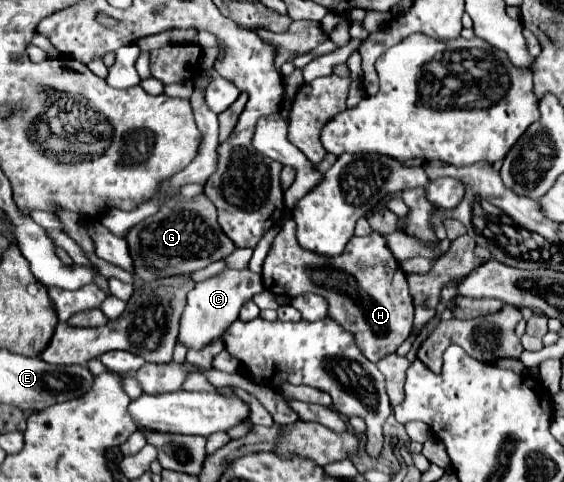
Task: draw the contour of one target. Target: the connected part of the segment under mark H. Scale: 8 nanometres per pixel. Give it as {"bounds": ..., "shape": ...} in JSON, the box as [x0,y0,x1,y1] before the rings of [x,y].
{"bounds":[263,218,413,362],"shape":[[[289,218],[281,232],[277,234],[269,256],[265,258],[263,264],[263,282],[265,288],[275,294],[275,296],[297,296],[303,292],[317,292],[319,296],[327,298],[329,302],[329,318],[333,318],[339,326],[343,326],[345,330],[353,332],[355,344],[359,346],[359,350],[363,352],[363,356],[371,362],[379,362],[381,358],[385,358],[387,354],[393,354],[409,336],[409,330],[413,326],[413,296],[409,294],[407,288],[407,278],[399,266],[399,262],[393,258],[391,250],[387,248],[387,242],[383,236],[379,236],[377,232],[371,232],[369,236],[353,236],[349,240],[349,244],[345,246],[343,254],[339,254],[337,258],[325,258],[321,254],[313,254],[309,250],[301,250],[299,242],[297,242],[297,234],[295,234],[297,226],[295,222]]]}

